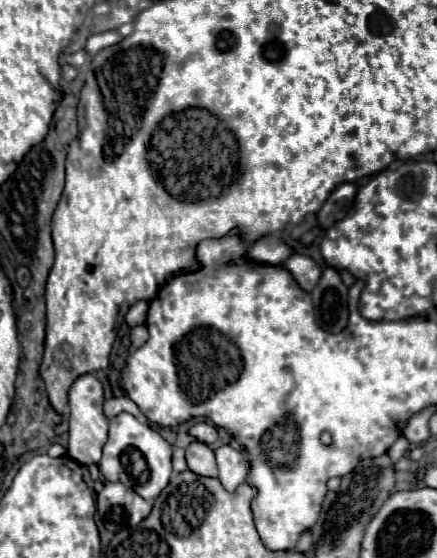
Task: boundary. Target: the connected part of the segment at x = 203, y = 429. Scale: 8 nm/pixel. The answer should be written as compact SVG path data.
M202 421L202 423L196 423L196 425L190 429L190 435L196 437L198 441L210 445L210 443L214 443L214 441L218 439L218 429L216 429L212 423L204 423L204 421Z

